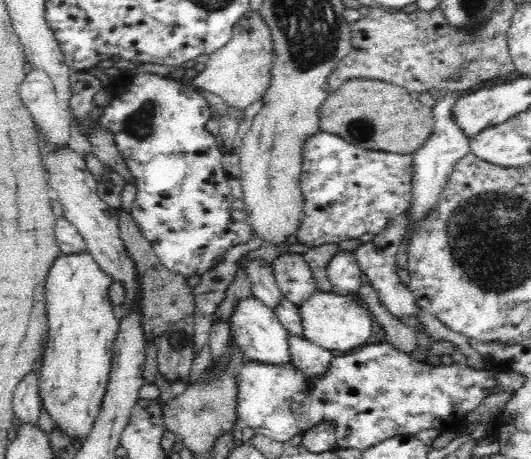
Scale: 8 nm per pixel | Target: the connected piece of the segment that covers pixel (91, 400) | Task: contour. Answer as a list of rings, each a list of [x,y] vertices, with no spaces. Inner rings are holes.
[[[89,251],[73,254],[61,253],[51,265],[46,281],[46,315],[49,336],[42,354],[42,366],[39,373],[39,387],[42,406],[51,415],[71,441],[84,438],[92,429],[101,410],[102,400],[108,385],[108,376],[112,367],[113,342],[117,336],[120,321],[113,314],[113,303],[109,299],[109,286],[113,279],[107,275]]]

